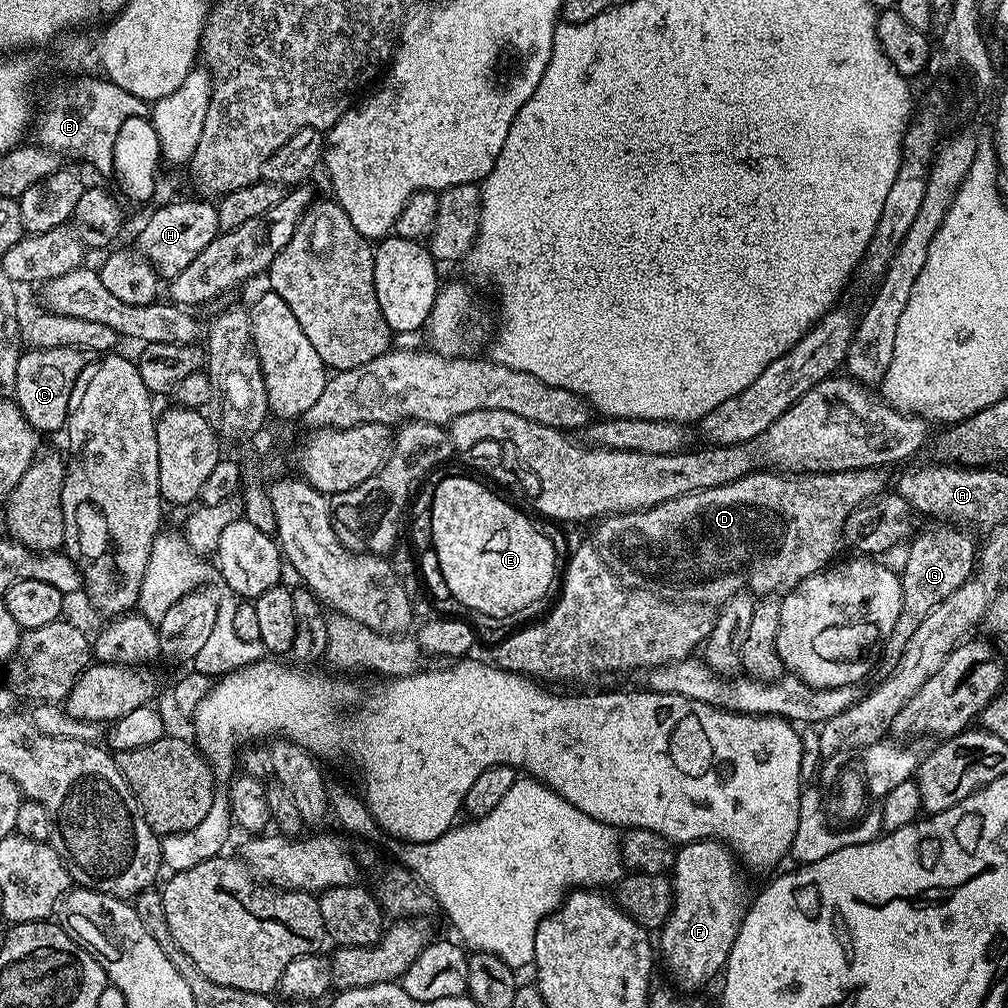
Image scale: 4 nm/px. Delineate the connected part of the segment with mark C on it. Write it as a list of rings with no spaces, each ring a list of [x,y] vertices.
[[[28,348],[21,351],[18,358],[14,399],[22,410],[26,422],[30,422],[30,426],[37,432],[47,434],[47,432],[56,432],[59,428],[61,431],[67,425],[68,414],[72,411],[74,403],[74,393],[90,368],[88,359],[90,359],[89,353],[82,348],[54,350]]]

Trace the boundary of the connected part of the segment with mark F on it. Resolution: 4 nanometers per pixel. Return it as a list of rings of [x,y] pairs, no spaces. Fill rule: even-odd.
[[[695,840],[677,847],[676,861],[670,873],[672,909],[663,928],[658,932],[658,956],[659,959],[660,956],[664,959],[669,974],[677,980],[675,983],[681,989],[696,990],[692,988],[700,988],[707,980],[712,980],[715,976],[717,979],[721,975],[724,963],[730,958],[734,938],[738,938],[740,924],[744,921],[750,903],[750,892],[748,896],[743,874],[745,875],[732,849],[718,840]]]

